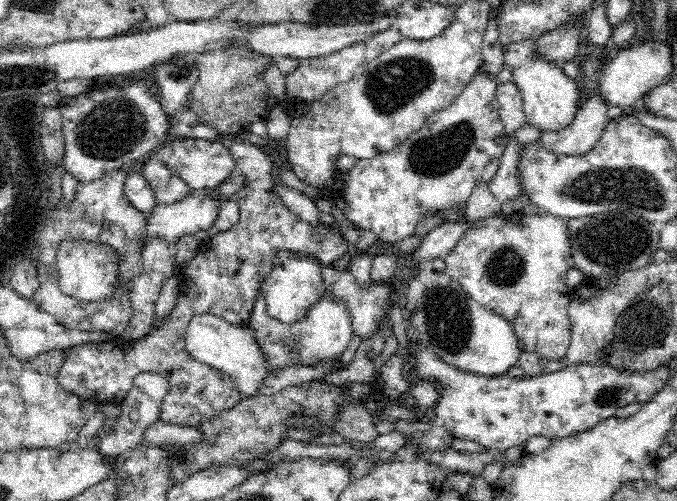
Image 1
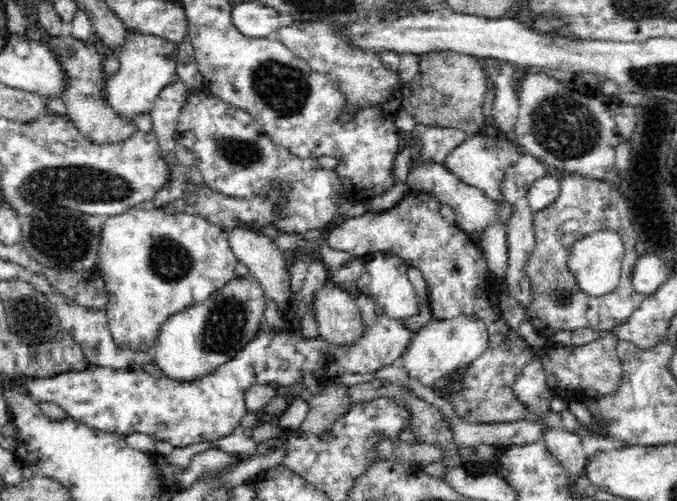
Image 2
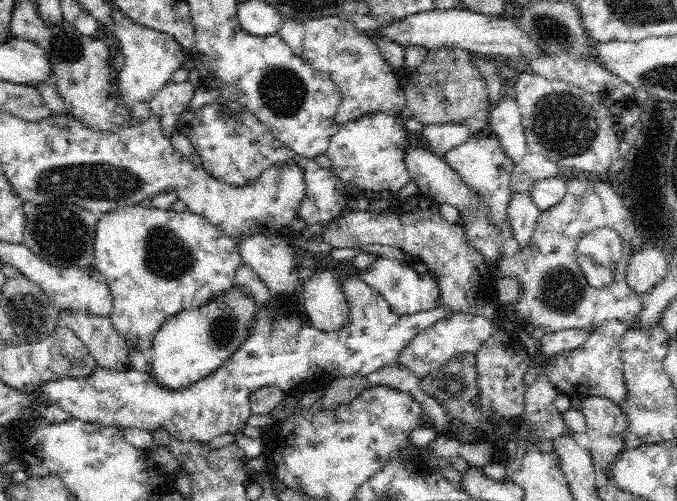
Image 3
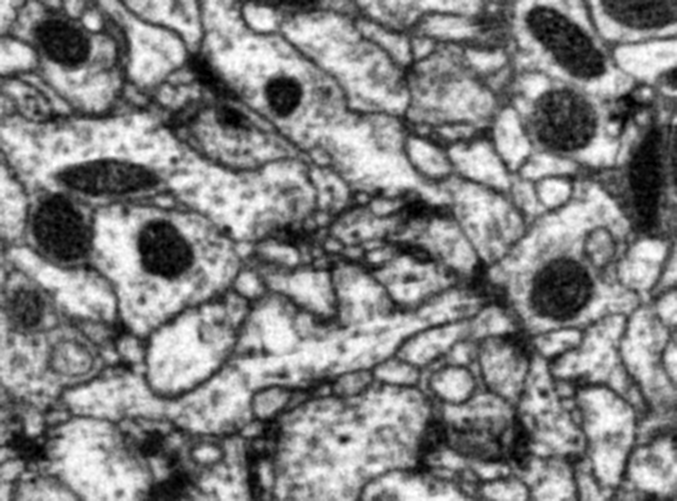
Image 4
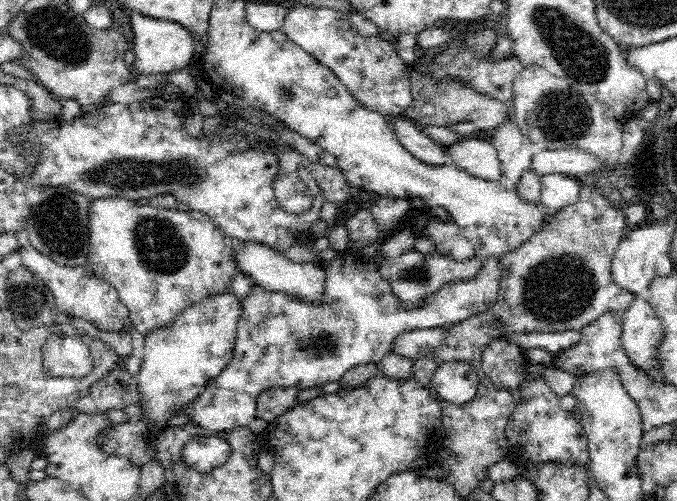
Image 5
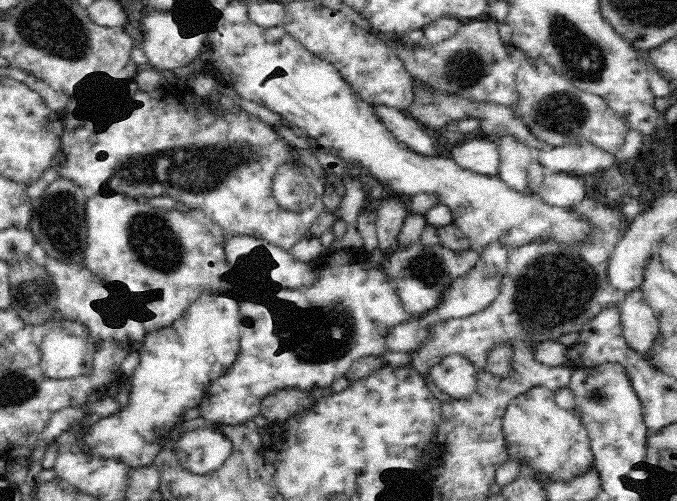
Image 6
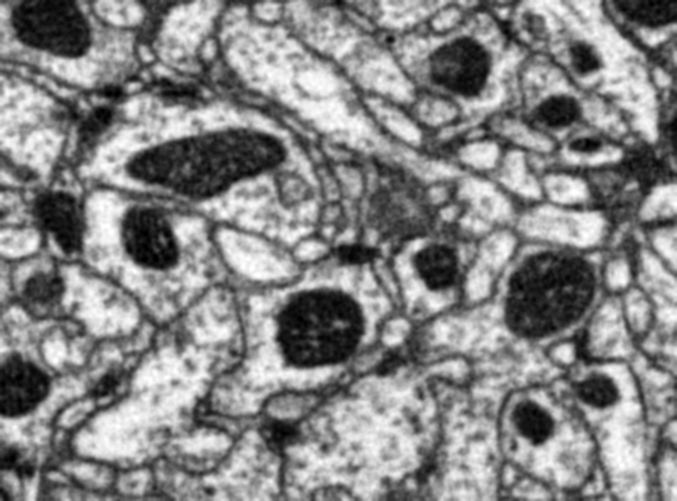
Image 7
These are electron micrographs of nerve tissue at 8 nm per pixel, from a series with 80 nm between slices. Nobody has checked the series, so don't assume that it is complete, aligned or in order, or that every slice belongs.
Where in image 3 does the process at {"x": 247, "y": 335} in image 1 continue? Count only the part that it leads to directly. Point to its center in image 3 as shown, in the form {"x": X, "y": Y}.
{"x": 432, "y": 347}

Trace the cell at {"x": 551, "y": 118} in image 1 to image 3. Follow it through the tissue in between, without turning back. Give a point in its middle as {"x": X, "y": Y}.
{"x": 151, "y": 57}

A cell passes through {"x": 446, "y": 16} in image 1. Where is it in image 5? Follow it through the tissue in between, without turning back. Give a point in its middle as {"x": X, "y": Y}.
{"x": 264, "y": 16}

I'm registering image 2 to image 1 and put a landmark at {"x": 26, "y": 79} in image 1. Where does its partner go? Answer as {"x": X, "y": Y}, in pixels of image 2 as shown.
{"x": 650, "y": 79}

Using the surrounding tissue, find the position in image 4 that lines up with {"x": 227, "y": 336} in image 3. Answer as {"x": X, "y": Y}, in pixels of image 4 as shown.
{"x": 227, "y": 336}

